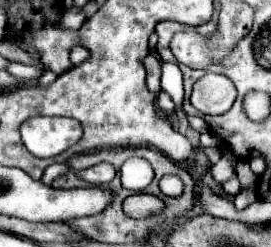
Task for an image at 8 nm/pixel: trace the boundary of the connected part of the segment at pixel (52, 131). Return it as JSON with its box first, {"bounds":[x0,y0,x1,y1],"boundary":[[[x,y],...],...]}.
{"bounds":[22,117,82,157],"boundary":[[[30,117],[22,123],[22,141],[36,157],[64,153],[82,137],[82,125],[70,117]]]}

